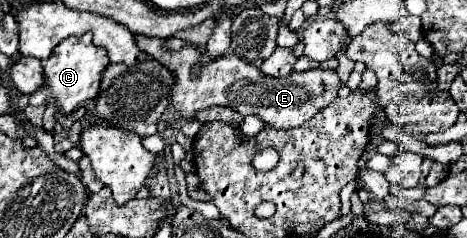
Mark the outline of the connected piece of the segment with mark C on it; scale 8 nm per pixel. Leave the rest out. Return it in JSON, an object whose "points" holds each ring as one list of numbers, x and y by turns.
{"points":[[87,32,81,38,71,36,69,40,63,40,53,50,53,54,43,62,43,66,45,66,45,86,49,88,49,94,55,96,57,104,63,106,65,114,71,114,83,102,93,100,99,94,101,74,109,66,109,58,107,58,107,50,95,46,91,42,91,32]]}

